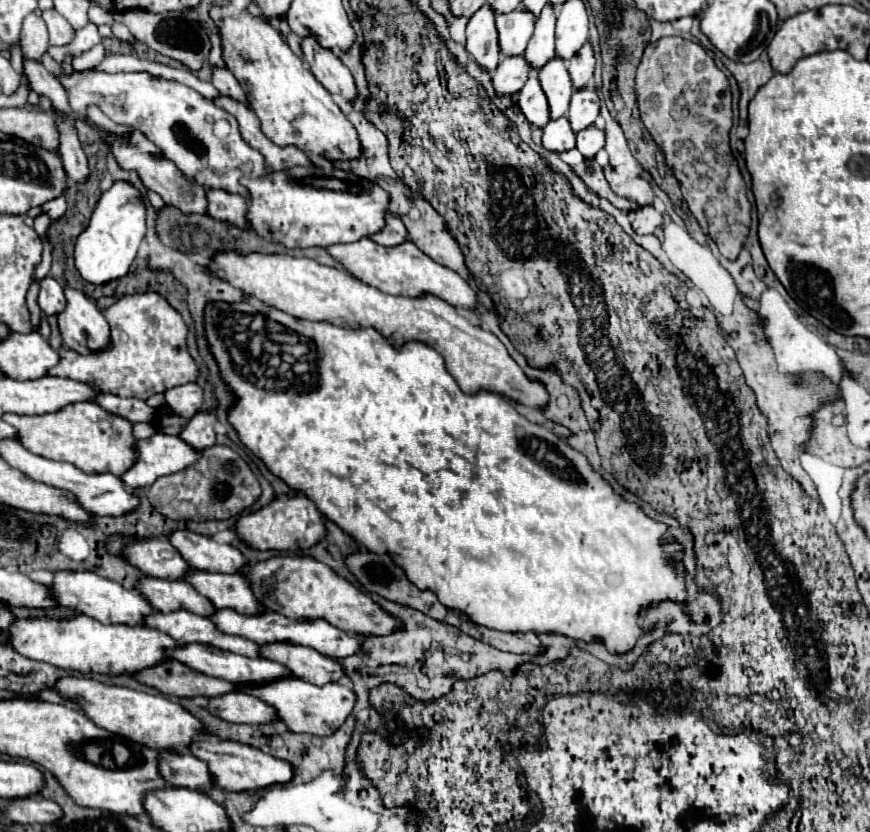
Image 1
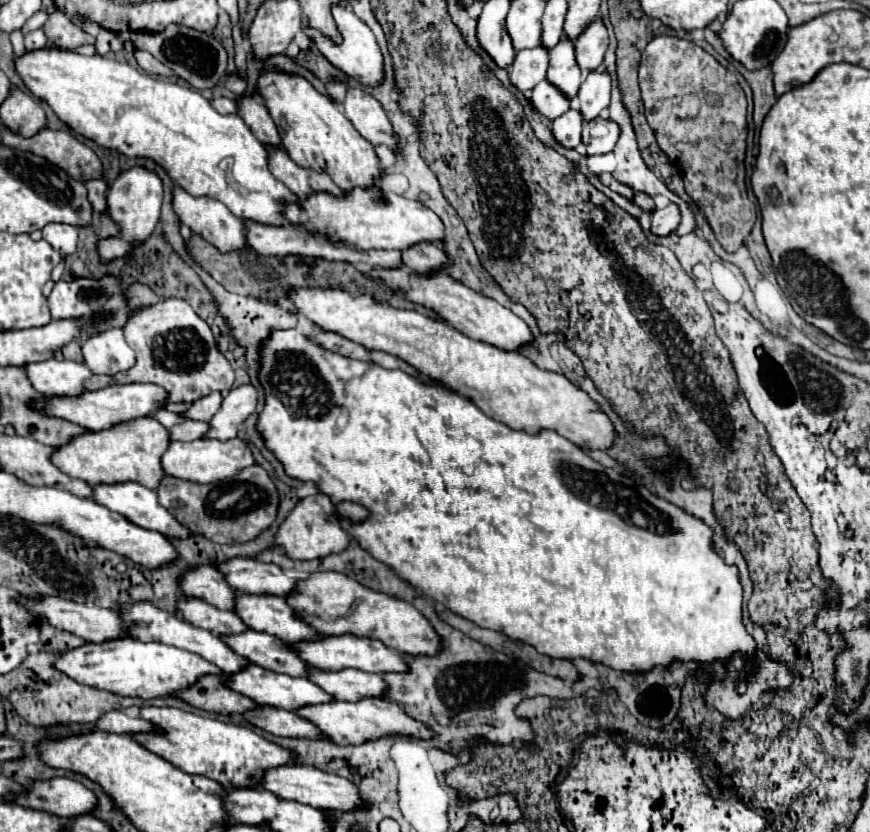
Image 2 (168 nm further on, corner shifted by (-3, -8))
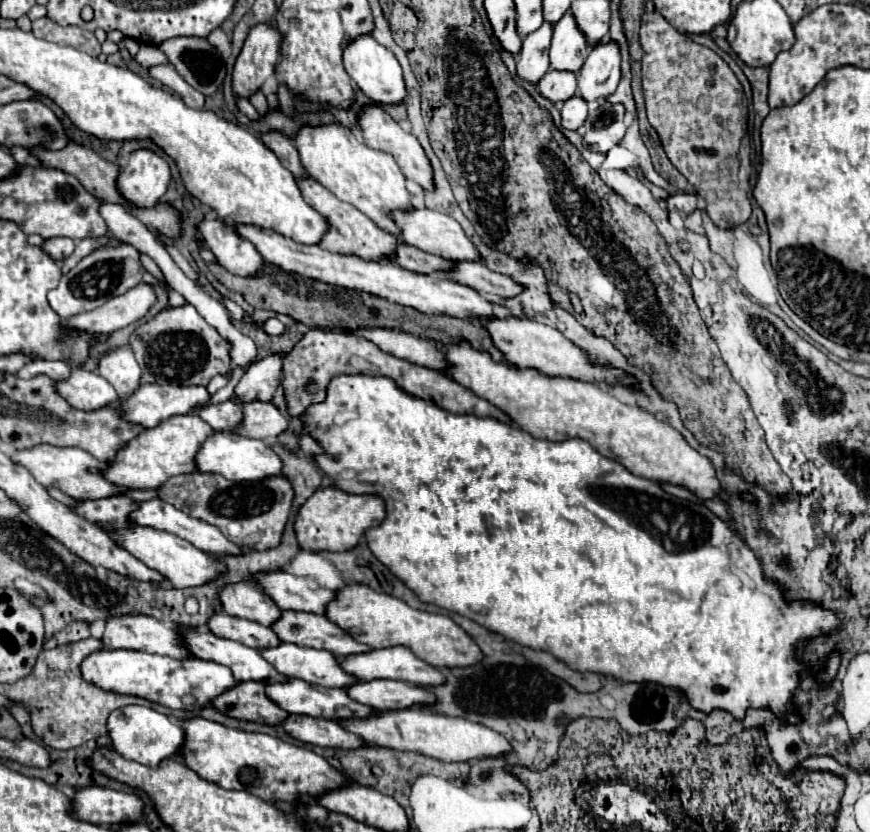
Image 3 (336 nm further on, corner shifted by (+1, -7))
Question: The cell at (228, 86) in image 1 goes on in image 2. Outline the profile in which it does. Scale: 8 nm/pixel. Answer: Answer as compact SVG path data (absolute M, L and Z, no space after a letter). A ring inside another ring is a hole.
M242 98L238 114L262 144L276 146L276 148L282 146L280 144L280 132L274 126L274 120L270 118L266 106L260 104L256 98Z

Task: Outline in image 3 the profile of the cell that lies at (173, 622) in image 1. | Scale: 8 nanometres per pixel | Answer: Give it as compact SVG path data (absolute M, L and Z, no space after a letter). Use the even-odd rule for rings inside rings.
M280 643L276 647L260 649L260 655L282 675L302 679L312 685L322 687L346 687L350 681L358 681L356 677L346 677L342 669L338 669L338 661L328 651L298 647L294 643Z

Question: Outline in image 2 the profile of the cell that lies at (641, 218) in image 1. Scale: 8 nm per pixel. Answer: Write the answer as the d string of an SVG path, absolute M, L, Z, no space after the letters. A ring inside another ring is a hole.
M676 204L652 212L652 232L658 236L668 236L678 228L678 224L680 224L680 208Z

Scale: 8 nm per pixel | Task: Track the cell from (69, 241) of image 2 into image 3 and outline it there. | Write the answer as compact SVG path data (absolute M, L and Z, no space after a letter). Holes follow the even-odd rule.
M50 237L42 243L42 249L54 259L54 261L62 261L68 255L74 253L76 243L70 237Z

